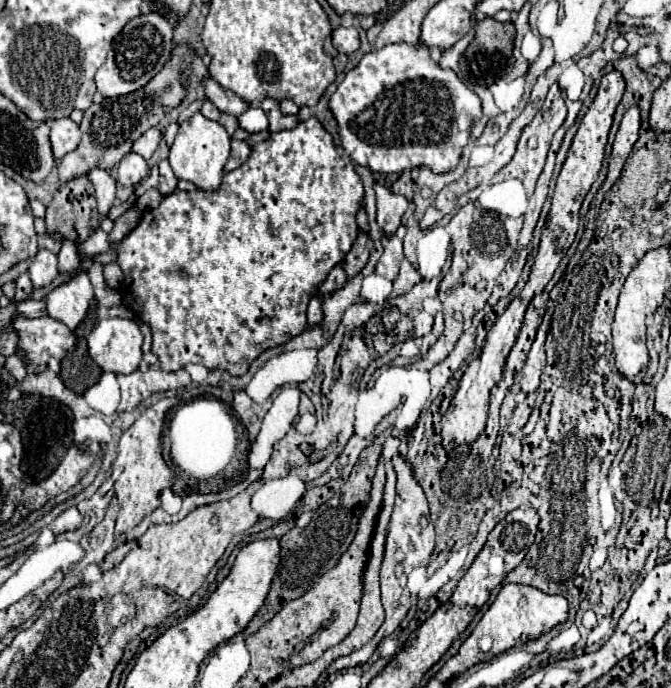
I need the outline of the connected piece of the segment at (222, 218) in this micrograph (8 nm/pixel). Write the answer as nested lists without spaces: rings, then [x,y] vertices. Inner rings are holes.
[[[311,117],[307,121],[299,121],[293,129],[285,129],[279,133],[271,133],[269,139],[253,145],[249,159],[225,173],[223,183],[215,191],[203,191],[197,189],[193,193],[189,191],[177,191],[167,195],[157,209],[151,209],[143,215],[141,223],[125,237],[117,247],[117,263],[121,265],[125,277],[119,285],[119,293],[123,297],[123,305],[135,311],[135,315],[145,321],[153,331],[153,353],[159,357],[165,371],[177,371],[185,367],[187,363],[201,363],[207,369],[223,369],[231,375],[245,375],[249,365],[265,351],[277,345],[283,345],[297,337],[301,331],[307,329],[307,305],[311,297],[315,297],[319,285],[327,279],[329,271],[339,265],[345,255],[349,253],[349,247],[359,235],[357,227],[357,211],[363,207],[365,191],[363,181],[357,175],[355,163],[345,161],[341,149],[337,149],[333,135],[323,127],[323,123],[317,117]]]

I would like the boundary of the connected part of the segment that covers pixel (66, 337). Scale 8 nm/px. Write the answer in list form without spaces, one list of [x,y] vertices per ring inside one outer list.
[[[51,317],[17,319],[15,329],[19,333],[19,349],[27,353],[35,373],[47,367],[49,357],[61,361],[75,345],[73,333],[61,321]]]

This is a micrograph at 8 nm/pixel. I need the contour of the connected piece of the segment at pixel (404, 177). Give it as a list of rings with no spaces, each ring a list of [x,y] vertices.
[[[403,171],[401,177],[393,183],[391,189],[395,193],[399,193],[399,195],[405,195],[411,201],[413,199],[413,179],[411,179],[411,171]]]

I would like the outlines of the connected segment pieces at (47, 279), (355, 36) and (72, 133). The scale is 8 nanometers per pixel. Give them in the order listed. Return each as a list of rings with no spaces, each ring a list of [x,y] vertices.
[[[41,249],[41,251],[35,255],[33,263],[29,265],[29,277],[31,277],[33,285],[35,285],[37,289],[39,289],[39,287],[45,287],[45,285],[49,285],[57,275],[59,275],[59,271],[57,271],[57,257],[55,257],[51,251]]]
[[[339,27],[333,31],[333,45],[339,53],[351,55],[359,49],[361,41],[359,41],[359,33],[355,27]]]
[[[69,117],[55,119],[51,123],[51,147],[55,159],[63,159],[69,151],[73,151],[81,141],[81,131],[79,125],[73,123]]]

